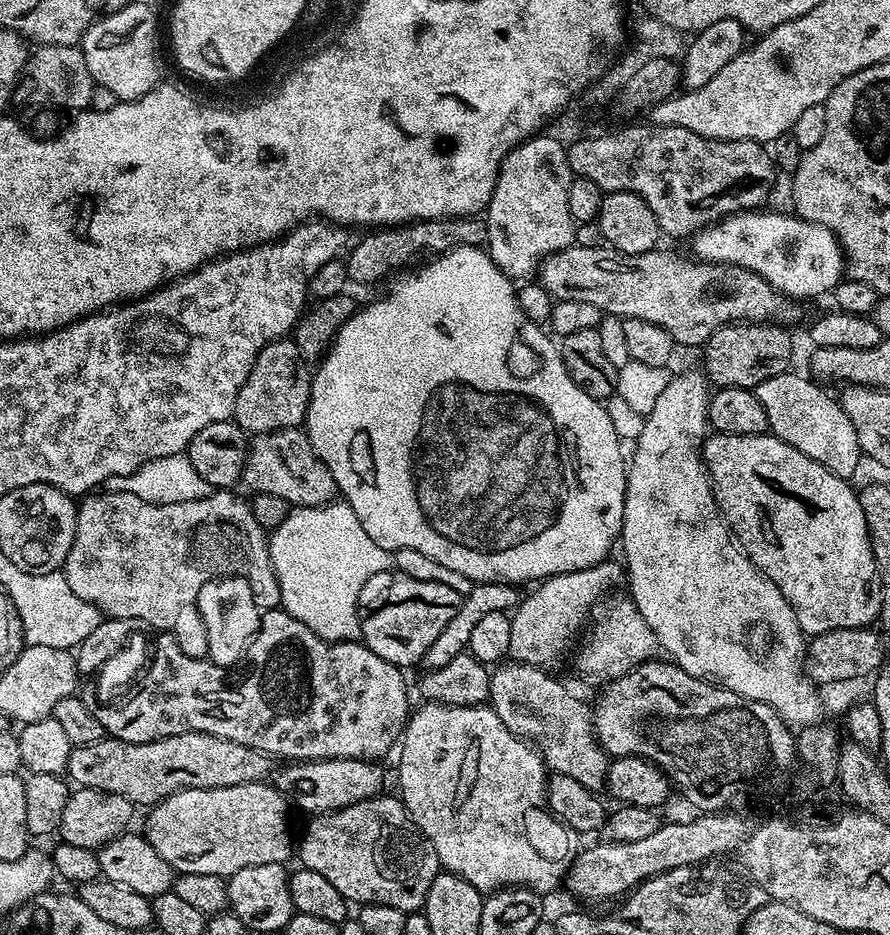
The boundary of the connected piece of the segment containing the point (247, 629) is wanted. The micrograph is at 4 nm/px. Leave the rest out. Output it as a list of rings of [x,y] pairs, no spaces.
[[[242,575],[217,576],[203,584],[194,598],[194,612],[200,615],[204,623],[204,640],[208,643],[207,659],[221,666],[235,665],[243,657],[240,655],[249,651],[248,643],[257,639],[261,611],[256,605],[256,594],[251,582]]]

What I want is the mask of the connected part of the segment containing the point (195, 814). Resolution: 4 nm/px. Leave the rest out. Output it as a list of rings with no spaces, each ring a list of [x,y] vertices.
[[[268,782],[218,786],[210,789],[182,788],[160,803],[151,805],[146,838],[154,850],[171,866],[173,873],[214,874],[229,877],[246,866],[284,864],[294,840],[288,837],[288,810],[285,796]]]

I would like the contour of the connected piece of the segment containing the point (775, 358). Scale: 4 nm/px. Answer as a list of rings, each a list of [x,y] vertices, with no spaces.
[[[733,322],[725,324],[703,345],[703,375],[716,388],[755,389],[766,378],[789,371],[792,360],[792,336],[787,327],[776,322]]]

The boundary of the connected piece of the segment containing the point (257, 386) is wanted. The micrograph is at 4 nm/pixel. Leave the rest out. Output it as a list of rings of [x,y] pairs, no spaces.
[[[292,338],[271,340],[258,354],[238,398],[234,402],[234,422],[246,434],[277,432],[287,428],[300,428],[308,413],[308,399],[312,382],[305,361]]]

